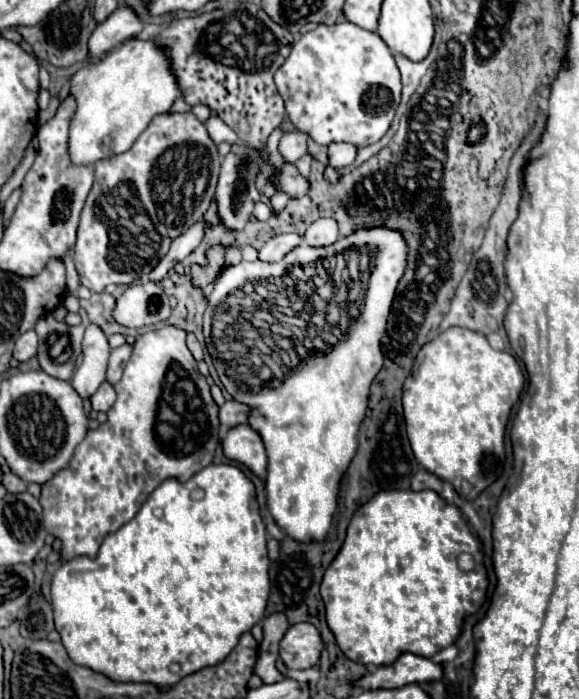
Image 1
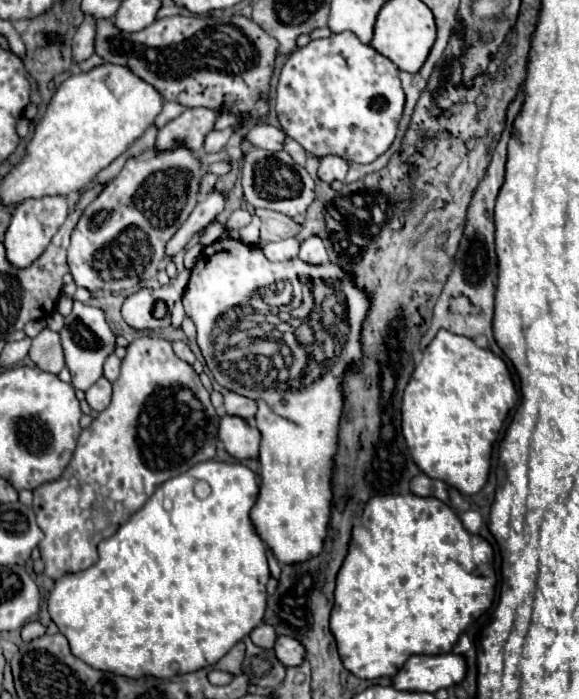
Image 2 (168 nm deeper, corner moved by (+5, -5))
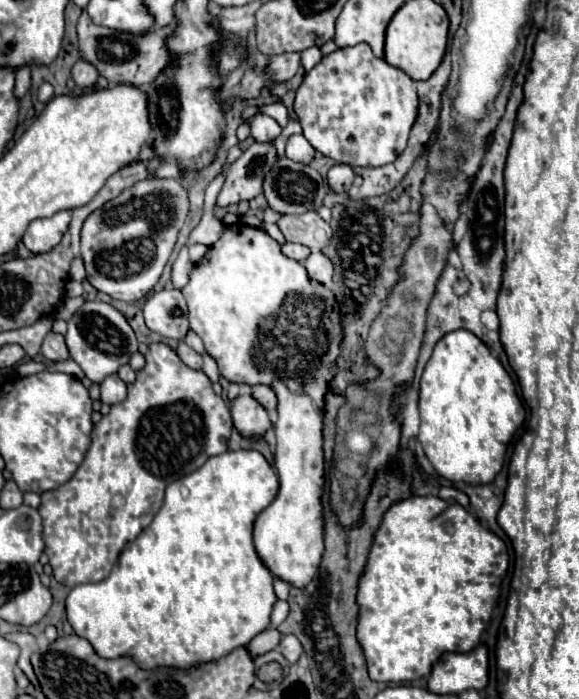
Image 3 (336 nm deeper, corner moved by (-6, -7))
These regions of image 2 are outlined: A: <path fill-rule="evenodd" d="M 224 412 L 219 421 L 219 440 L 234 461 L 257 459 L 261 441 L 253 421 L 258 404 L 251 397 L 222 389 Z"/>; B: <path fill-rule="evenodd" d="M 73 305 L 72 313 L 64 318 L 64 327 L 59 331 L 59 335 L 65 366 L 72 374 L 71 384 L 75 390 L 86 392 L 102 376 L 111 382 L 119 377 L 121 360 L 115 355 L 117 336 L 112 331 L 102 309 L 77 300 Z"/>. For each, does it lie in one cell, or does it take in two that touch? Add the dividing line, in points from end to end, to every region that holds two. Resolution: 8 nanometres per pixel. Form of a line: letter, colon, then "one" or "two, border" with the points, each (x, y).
A: two, border (225, 414), (237, 414), (242, 418), (252, 420)
B: two, border (114, 354), (111, 354), (103, 362), (103, 375)

